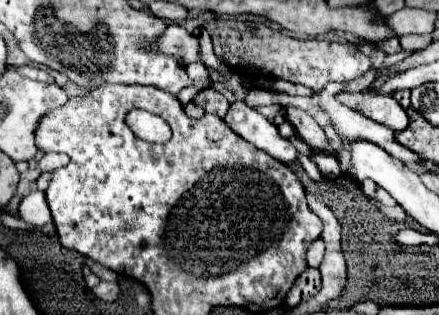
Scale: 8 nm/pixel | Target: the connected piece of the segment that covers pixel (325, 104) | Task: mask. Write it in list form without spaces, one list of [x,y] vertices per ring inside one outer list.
[[[330,82],[330,84],[326,84],[326,86],[324,86],[324,90],[318,94],[318,98],[320,98],[320,110],[324,110],[324,112],[330,116],[330,124],[332,124],[332,128],[338,132],[338,136],[342,139],[343,151],[338,157],[342,173],[348,173],[351,161],[351,144],[358,140],[366,140],[374,142],[374,144],[378,144],[378,146],[380,146],[380,148],[384,148],[390,156],[394,156],[394,158],[402,160],[404,164],[420,162],[420,158],[418,158],[414,152],[410,152],[408,148],[400,146],[400,144],[394,140],[394,132],[392,132],[390,128],[386,128],[386,126],[382,126],[382,124],[378,124],[378,122],[374,122],[374,120],[370,120],[370,118],[364,118],[362,114],[354,112],[352,108],[344,106],[344,104],[338,104],[338,102],[336,102],[336,94],[338,94],[338,92],[342,92],[342,90],[344,90],[344,86],[342,86],[342,84]]]

